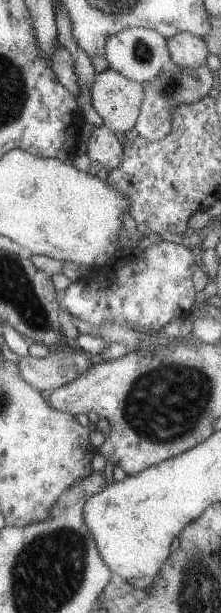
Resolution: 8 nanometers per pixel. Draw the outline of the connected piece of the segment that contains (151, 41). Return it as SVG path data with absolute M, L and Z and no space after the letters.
M133 26L120 30L107 39L105 58L109 61L111 69L140 83L155 78L170 64L167 39L153 29Z

